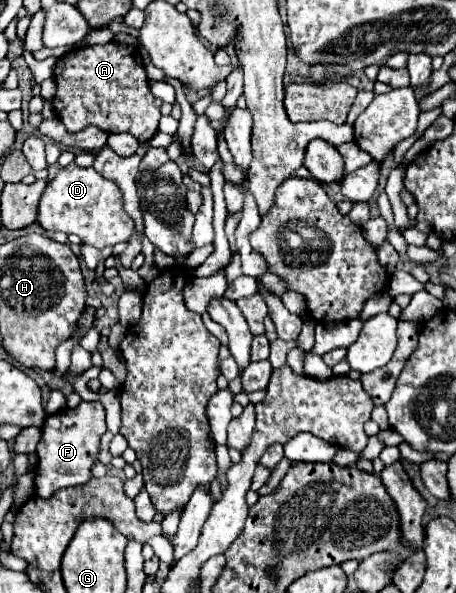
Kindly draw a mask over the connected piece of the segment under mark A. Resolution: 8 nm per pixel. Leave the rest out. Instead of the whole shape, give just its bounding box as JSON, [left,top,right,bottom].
[53,40,163,144]

